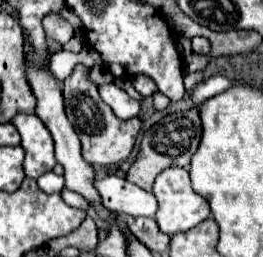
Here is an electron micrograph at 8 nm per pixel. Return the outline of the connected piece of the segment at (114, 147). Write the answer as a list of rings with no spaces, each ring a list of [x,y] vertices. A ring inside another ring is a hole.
[[[76,65],[72,75],[64,79],[62,89],[64,89],[66,115],[70,123],[74,123],[76,133],[82,141],[82,157],[92,165],[104,165],[104,167],[124,163],[134,149],[136,137],[142,127],[142,119],[128,119],[128,121],[118,119],[98,95],[98,87],[90,79],[90,69],[86,65]]]

